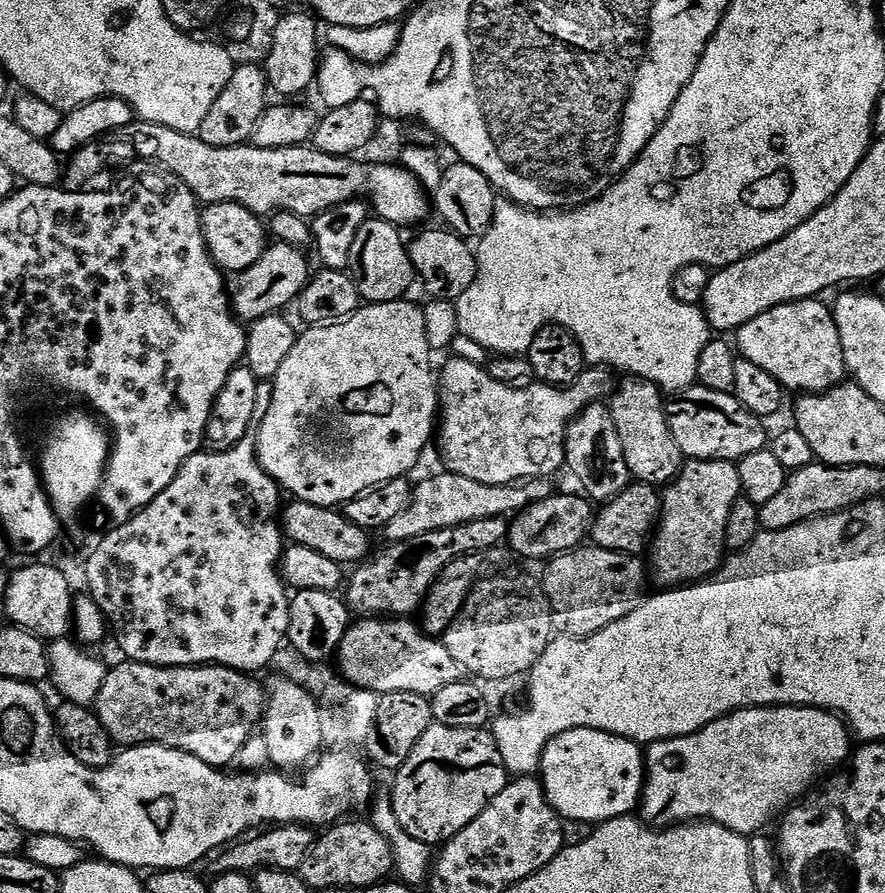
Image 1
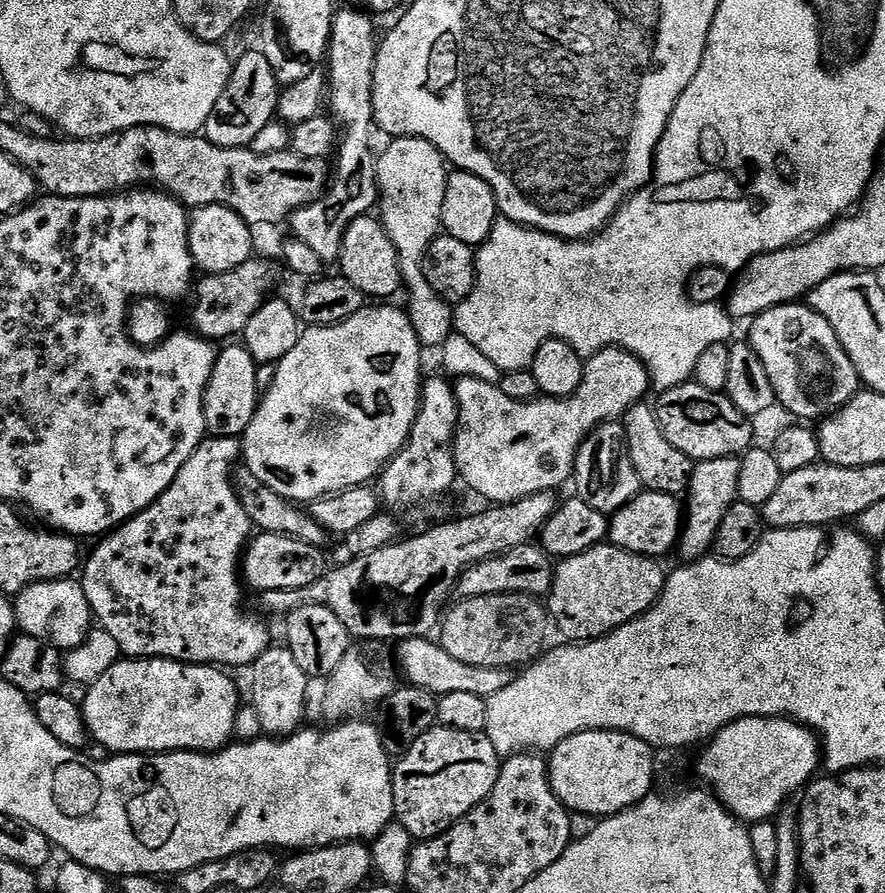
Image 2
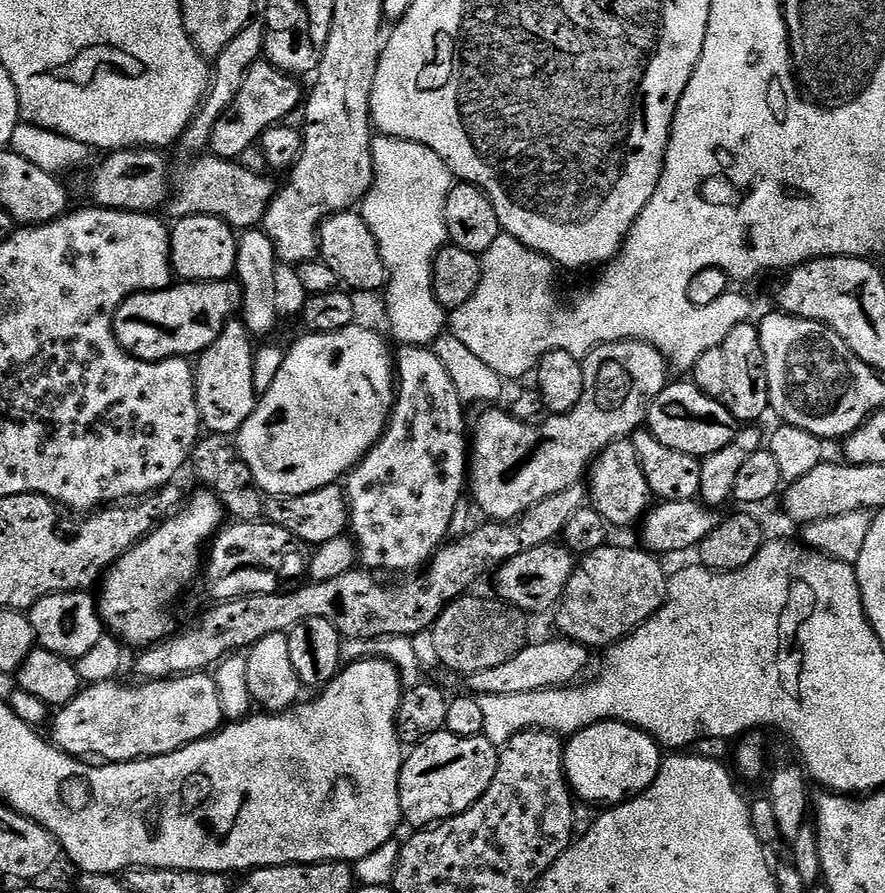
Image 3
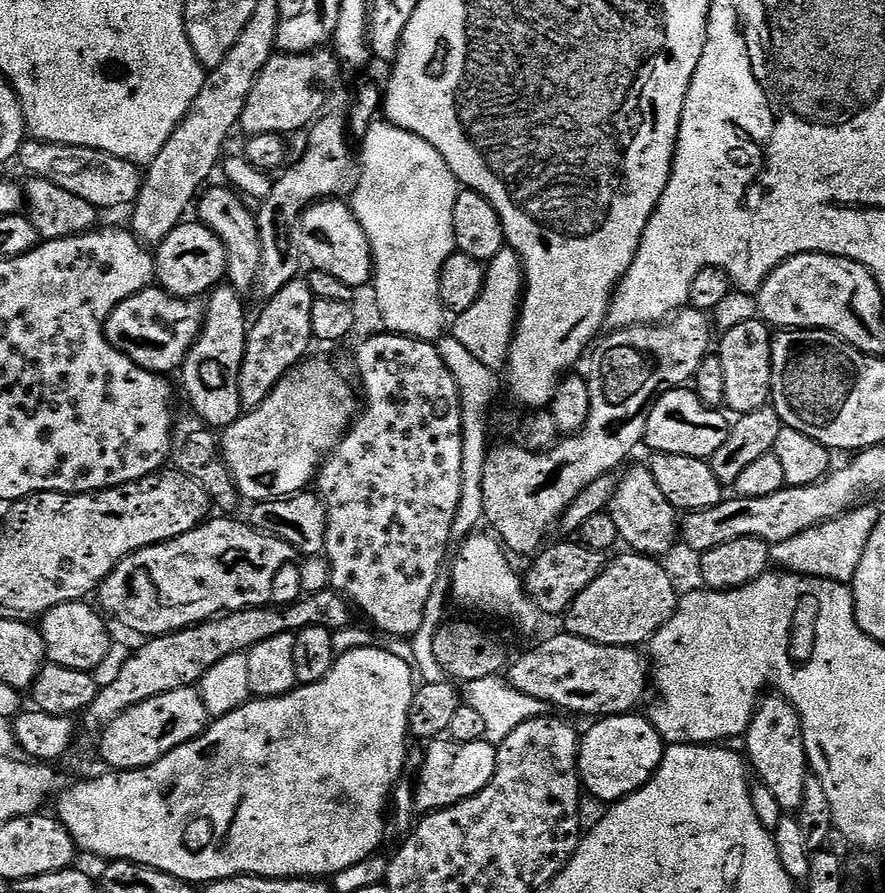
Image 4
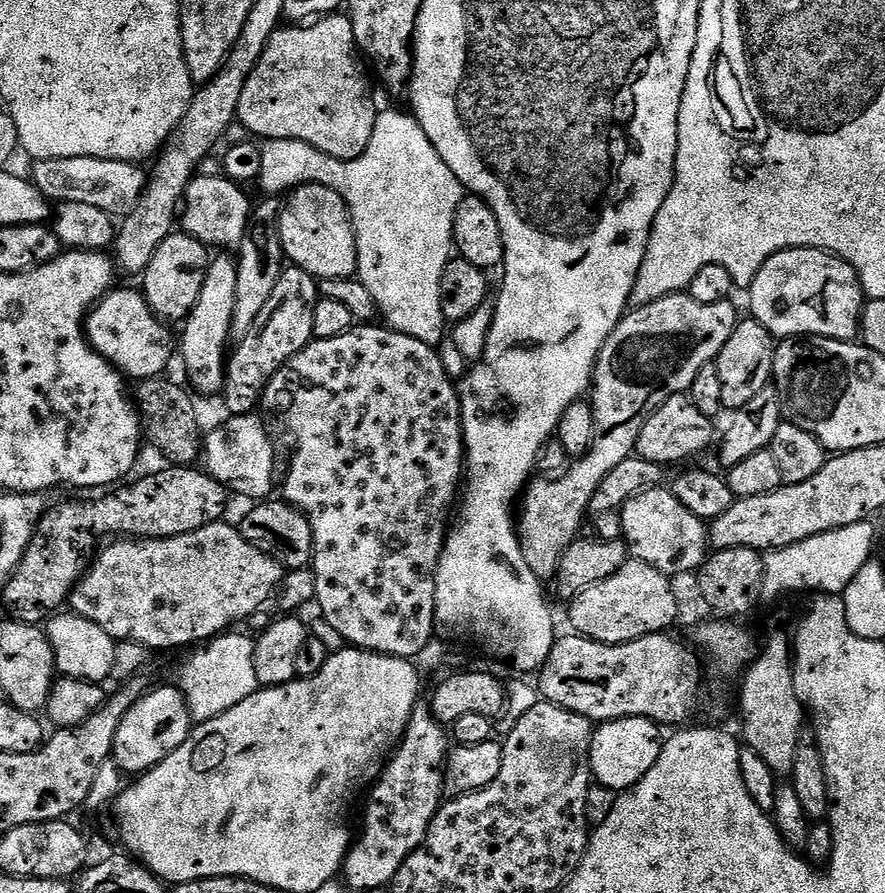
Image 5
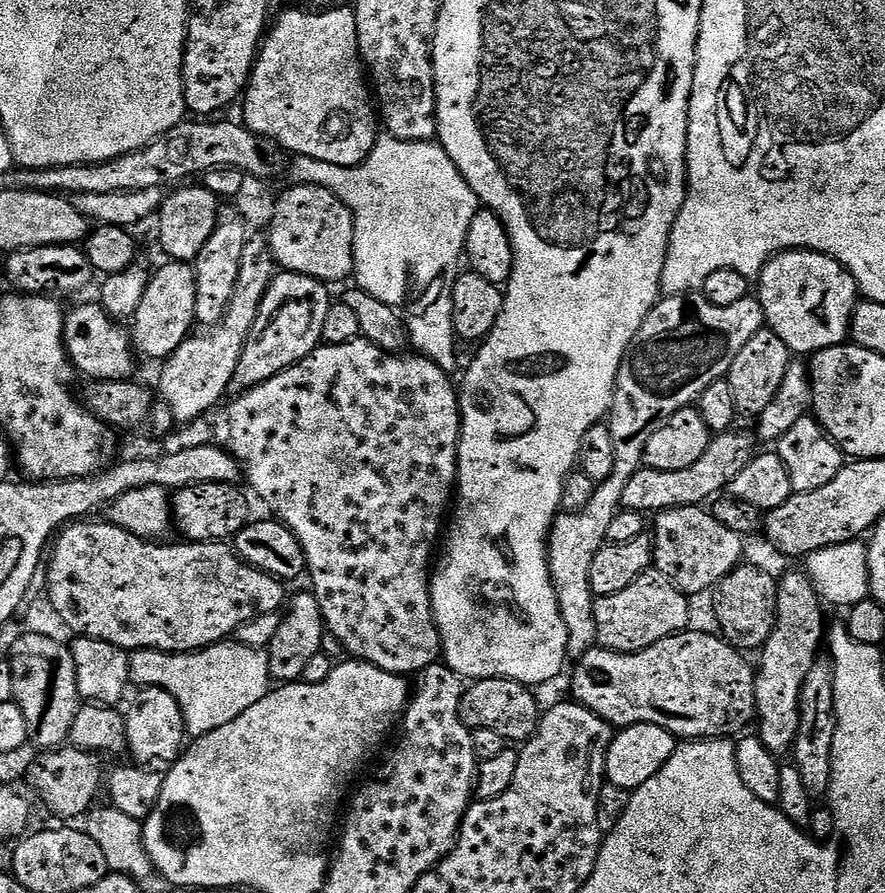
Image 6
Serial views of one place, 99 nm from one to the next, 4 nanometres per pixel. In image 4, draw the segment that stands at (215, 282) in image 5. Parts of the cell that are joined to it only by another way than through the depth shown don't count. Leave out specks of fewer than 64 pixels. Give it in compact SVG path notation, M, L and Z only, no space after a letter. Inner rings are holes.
M231 286L217 287L207 297L204 325L182 361L184 388L188 391L189 402L192 403L191 411L199 416L205 425L217 428L216 430L227 428L242 415L238 398L238 374L244 357L249 325L246 320L244 324L244 304L240 300L243 300L241 293Z

